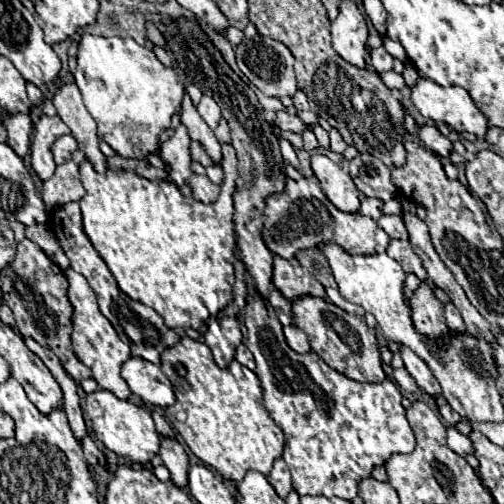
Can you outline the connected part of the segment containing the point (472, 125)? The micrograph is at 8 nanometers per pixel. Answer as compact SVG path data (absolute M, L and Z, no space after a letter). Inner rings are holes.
M419 78L417 84L411 86L411 102L425 118L443 122L457 132L473 132L477 138L483 138L487 132L487 120L483 118L483 114L479 114L477 106L471 102L471 96L467 94L467 90L463 90L459 86L439 86L431 78Z

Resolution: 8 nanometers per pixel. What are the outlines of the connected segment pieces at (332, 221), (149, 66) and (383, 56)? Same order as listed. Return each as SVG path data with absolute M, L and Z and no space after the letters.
M287 178L283 192L273 192L265 198L263 214L265 214L265 224L261 234L263 234L265 246L275 256L281 256L287 260L291 260L299 250L309 250L321 244L337 244L351 256L381 254L385 252L391 240L373 218L363 216L359 212L347 214L337 210L321 192L319 184L309 182L307 178L301 178L301 180Z
M85 32L73 76L89 114L99 126L99 138L121 158L143 158L159 150L159 134L169 128L185 92L173 68L163 66L151 50L133 38L103 38Z
M379 46L371 52L371 64L377 72L387 72L387 70L393 68L393 58L391 58L391 54L387 54L383 50L383 46Z

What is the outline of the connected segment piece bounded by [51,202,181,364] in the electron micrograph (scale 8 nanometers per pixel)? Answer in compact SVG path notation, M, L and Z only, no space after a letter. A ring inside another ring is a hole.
M69 202L67 206L61 206L57 210L53 210L51 214L51 228L55 232L55 236L59 238L67 258L71 260L71 268L79 274L83 274L89 282L89 286L93 288L95 296L97 296L97 302L99 302L99 310L101 314L115 326L115 332L119 334L119 338L129 344L131 348L131 354L133 356L139 356L143 360L149 360L153 364L159 364L159 356L175 346L181 338L175 330L167 328L163 318L149 306L141 304L141 302L135 302L131 300L127 294L123 294L113 278L113 274L109 272L107 264L103 262L103 258L99 256L99 252L93 248L91 240L87 238L85 230L83 230L83 220L81 220L81 210L79 210L79 204L77 202Z

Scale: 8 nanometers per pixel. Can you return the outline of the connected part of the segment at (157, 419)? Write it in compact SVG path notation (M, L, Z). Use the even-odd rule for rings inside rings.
M152 411L150 412L150 414L155 423L156 430L161 436L174 437L174 432L172 427L169 425L168 421L161 413Z

